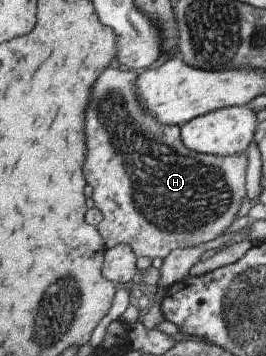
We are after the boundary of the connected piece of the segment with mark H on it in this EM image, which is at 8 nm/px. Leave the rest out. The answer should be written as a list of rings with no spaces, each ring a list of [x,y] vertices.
[[[107,67],[106,71],[96,79],[94,87],[92,87],[92,97],[90,97],[90,107],[86,113],[86,121],[84,121],[84,133],[86,133],[86,159],[84,159],[84,179],[87,185],[92,187],[92,198],[94,208],[100,211],[102,219],[95,225],[99,237],[107,250],[116,244],[126,244],[132,250],[136,257],[144,256],[148,259],[154,257],[163,258],[173,249],[192,247],[198,243],[212,241],[218,237],[234,220],[234,216],[238,211],[240,202],[245,199],[246,191],[244,190],[244,171],[246,171],[246,155],[232,154],[229,156],[213,156],[210,154],[201,154],[200,152],[188,149],[179,138],[179,127],[168,126],[160,123],[156,118],[151,118],[137,102],[135,98],[135,81],[138,72],[136,71],[120,71],[116,67]]]

